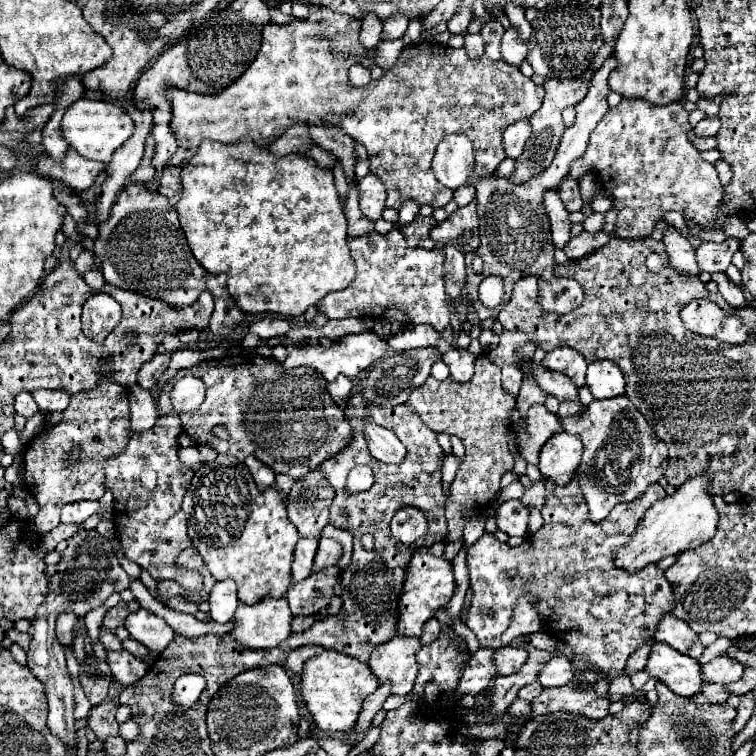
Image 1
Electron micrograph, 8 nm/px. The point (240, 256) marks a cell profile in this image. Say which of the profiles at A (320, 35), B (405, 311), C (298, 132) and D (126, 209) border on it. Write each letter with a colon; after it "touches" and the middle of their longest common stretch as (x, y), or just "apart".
A: touches (225, 143)
B: touches (353, 278)
C: touches (283, 155)
D: touches (187, 241)

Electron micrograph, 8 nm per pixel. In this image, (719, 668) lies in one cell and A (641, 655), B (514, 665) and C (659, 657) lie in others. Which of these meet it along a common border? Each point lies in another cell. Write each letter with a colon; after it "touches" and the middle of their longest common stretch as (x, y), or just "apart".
A: apart
B: apart
C: touches (702, 674)

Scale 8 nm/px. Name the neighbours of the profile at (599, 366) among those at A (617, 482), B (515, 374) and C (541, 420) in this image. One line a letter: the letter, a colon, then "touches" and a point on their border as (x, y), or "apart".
A: touches (609, 397)
B: apart
C: apart

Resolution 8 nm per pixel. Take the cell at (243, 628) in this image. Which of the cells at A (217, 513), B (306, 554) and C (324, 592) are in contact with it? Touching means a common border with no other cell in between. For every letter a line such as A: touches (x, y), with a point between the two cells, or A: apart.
A: touches (261, 599)
B: apart
C: touches (289, 606)

